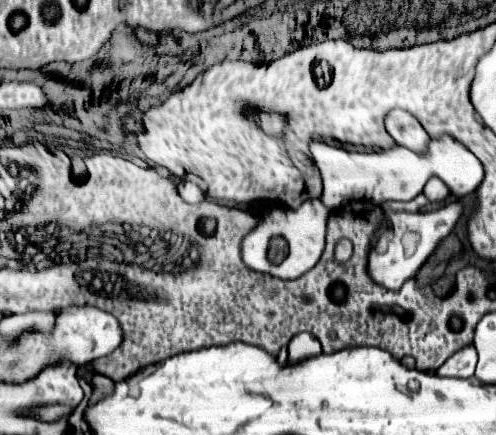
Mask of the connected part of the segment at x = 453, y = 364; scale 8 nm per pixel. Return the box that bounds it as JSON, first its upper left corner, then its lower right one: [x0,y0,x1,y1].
[438,344,478,378]

